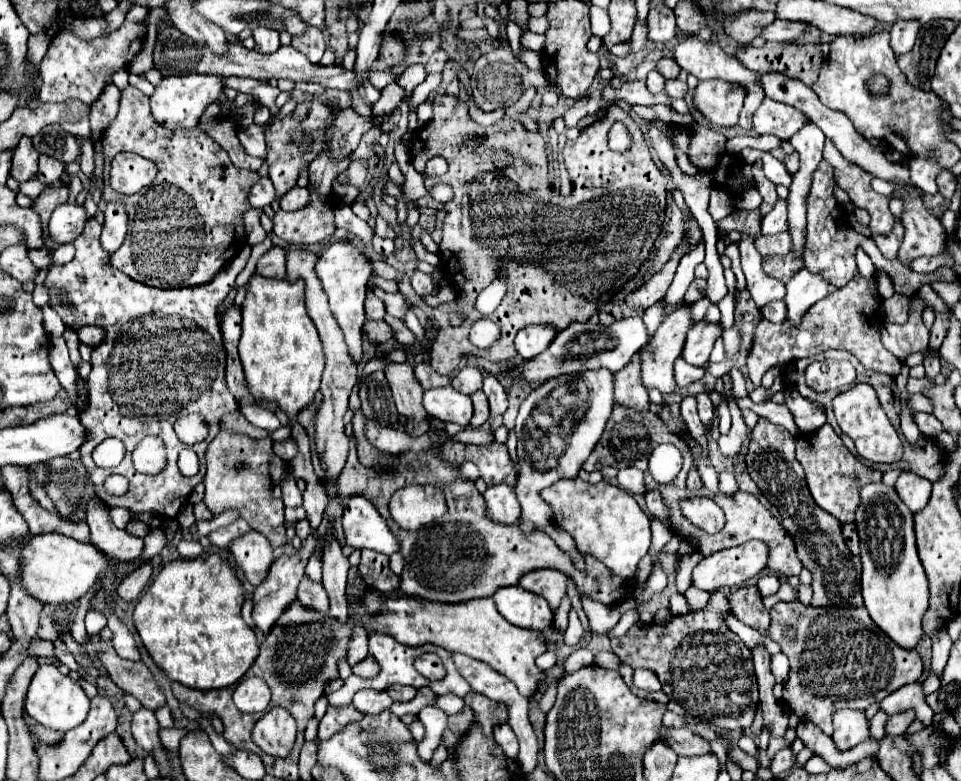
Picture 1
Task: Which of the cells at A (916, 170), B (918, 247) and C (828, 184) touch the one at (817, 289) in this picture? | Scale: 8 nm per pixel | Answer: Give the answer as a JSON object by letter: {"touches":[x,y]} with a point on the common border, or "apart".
{"A":"apart","B":"apart","C":{"touches":[818,273]}}

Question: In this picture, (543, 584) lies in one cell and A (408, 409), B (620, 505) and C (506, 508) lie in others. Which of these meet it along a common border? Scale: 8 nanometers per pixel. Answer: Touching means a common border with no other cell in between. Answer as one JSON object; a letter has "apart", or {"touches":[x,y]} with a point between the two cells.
{"A":{"touches":[543,569]},"B":"apart","C":"apart"}

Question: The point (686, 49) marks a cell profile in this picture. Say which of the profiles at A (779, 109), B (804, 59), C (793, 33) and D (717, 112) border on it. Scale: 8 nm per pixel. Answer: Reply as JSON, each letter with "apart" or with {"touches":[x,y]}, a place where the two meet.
{"A":{"touches":[753,115]},"B":{"touches":[745,66]},"C":"apart","D":{"touches":[730,83]}}

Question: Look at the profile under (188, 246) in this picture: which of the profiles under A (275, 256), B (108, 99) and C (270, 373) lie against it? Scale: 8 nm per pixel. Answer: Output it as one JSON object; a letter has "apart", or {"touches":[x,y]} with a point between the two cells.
{"A":"apart","B":{"touches":[114,118]},"C":"apart"}

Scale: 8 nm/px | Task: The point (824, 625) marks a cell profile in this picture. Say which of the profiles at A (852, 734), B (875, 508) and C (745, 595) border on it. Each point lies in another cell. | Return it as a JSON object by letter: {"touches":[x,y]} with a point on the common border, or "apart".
{"A":{"touches":[838,710]},"B":{"touches":[885,633]},"C":{"touches":[769,621]}}

